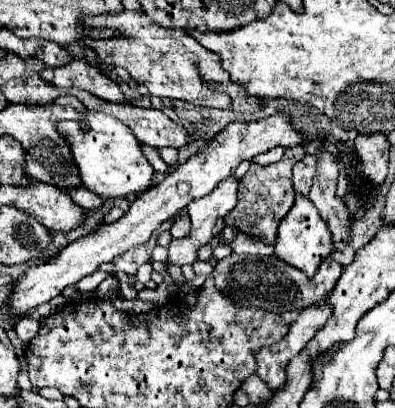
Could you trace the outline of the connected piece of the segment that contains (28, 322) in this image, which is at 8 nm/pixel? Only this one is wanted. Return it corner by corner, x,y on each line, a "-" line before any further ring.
24,317
24,319
20,319
18,323
16,323
16,333
18,333
18,337
24,341
24,343
28,343
28,341
32,341
32,337
38,333
38,321
34,321
34,319
30,319
30,317

